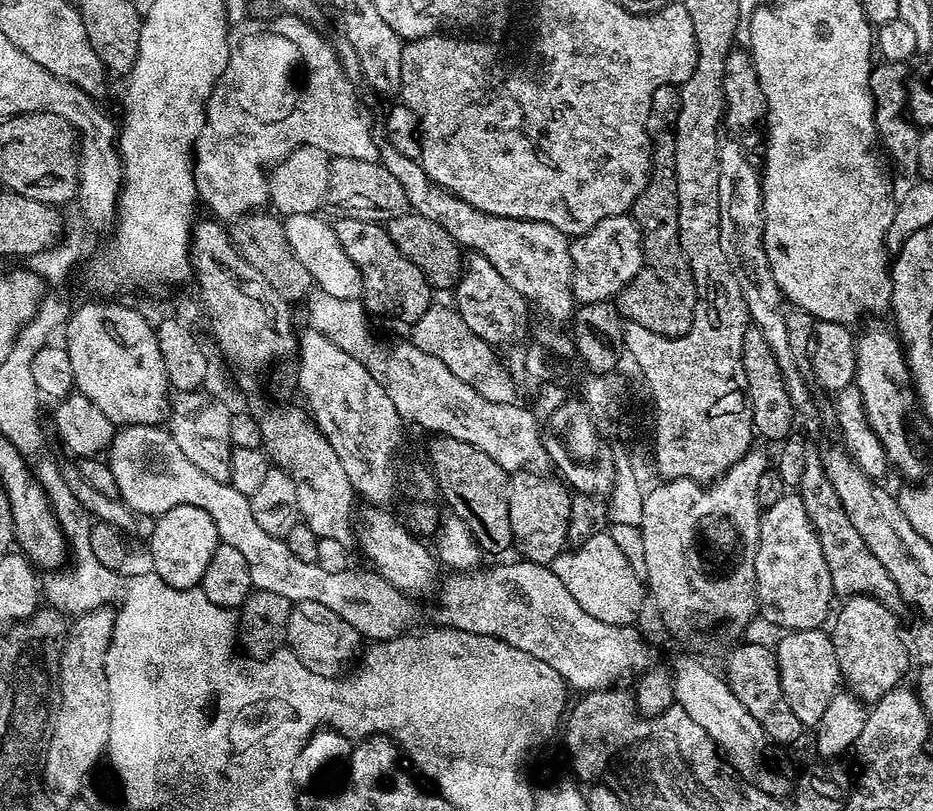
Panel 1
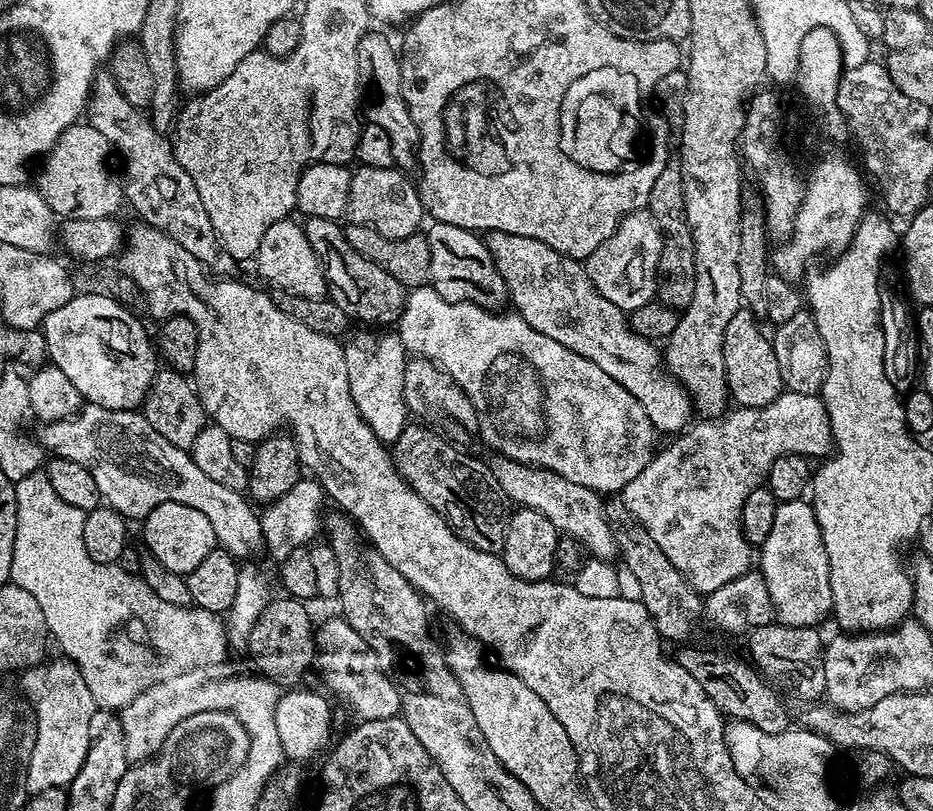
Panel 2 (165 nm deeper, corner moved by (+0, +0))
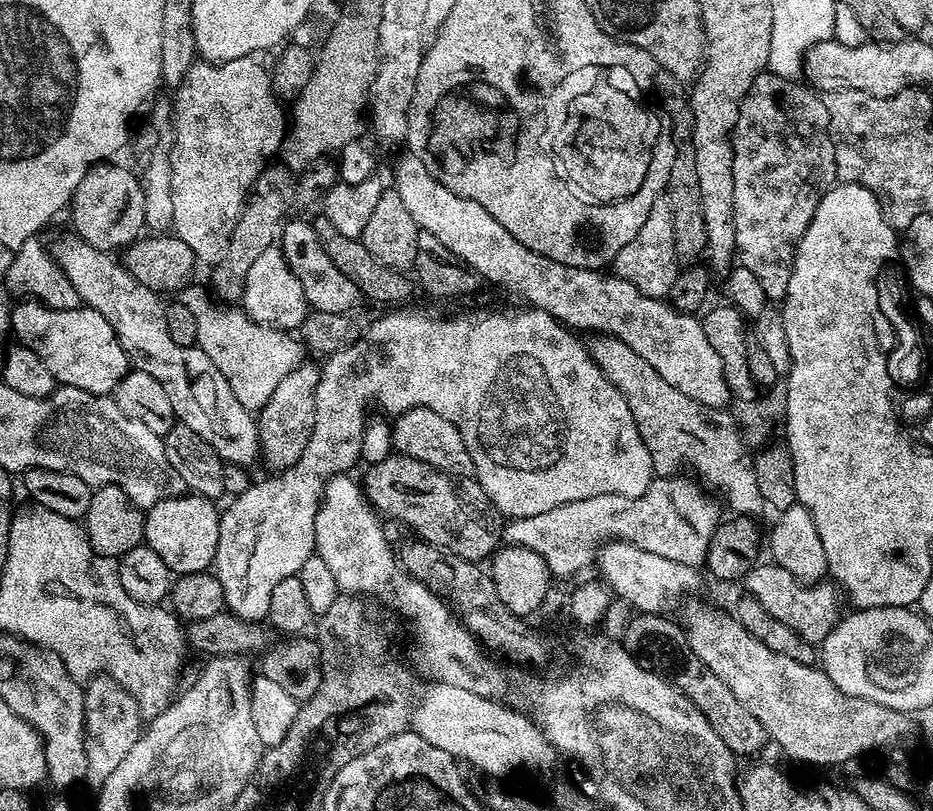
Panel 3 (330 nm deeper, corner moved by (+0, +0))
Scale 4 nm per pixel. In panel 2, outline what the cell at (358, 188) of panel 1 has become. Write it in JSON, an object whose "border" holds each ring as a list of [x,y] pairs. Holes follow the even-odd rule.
{"border":[[[357,167],[352,174],[352,193],[348,199],[348,224],[365,224],[377,228],[387,240],[405,240],[421,231],[426,209],[421,193],[407,180],[401,169]]]}

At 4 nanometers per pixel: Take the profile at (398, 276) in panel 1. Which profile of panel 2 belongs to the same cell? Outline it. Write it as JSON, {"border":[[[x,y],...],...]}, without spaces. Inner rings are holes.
{"border":[[[307,217],[302,224],[306,242],[314,250],[320,266],[324,270],[324,280],[328,283],[327,299],[333,300],[353,321],[361,320],[364,326],[392,326],[404,313],[406,290],[386,270],[372,264],[362,254],[358,254],[346,242],[344,228],[335,220]]]}

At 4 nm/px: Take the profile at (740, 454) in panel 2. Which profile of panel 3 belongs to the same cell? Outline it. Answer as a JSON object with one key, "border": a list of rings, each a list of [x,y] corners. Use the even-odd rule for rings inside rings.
{"border":[[[680,474],[653,479],[652,485],[641,496],[626,497],[622,494],[598,494],[594,498],[582,498],[578,502],[566,502],[554,510],[546,510],[542,514],[512,518],[503,525],[502,540],[505,545],[520,544],[523,548],[534,550],[546,562],[553,577],[572,578],[589,563],[595,561],[598,546],[609,540],[624,540],[628,544],[646,550],[650,554],[658,554],[662,558],[670,558],[670,562],[678,562],[694,569],[704,564],[708,547],[716,525],[721,523],[720,508],[712,500],[707,500],[700,493],[699,483],[691,484],[683,480]]]}

